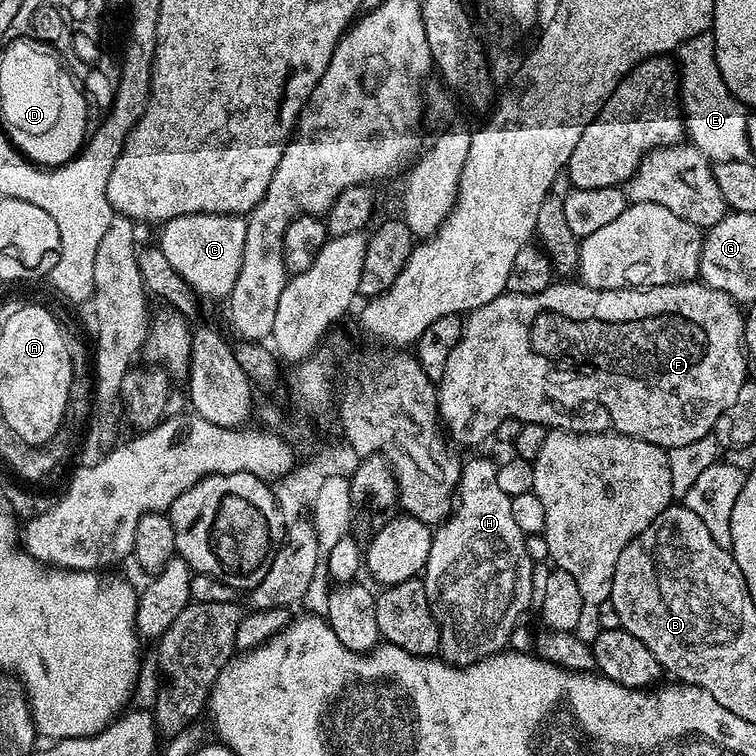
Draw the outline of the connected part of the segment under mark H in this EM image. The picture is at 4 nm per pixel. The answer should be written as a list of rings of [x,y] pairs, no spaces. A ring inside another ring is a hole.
[[[476,456],[472,461],[465,463],[460,470],[460,481],[456,487],[454,497],[454,507],[447,520],[433,531],[432,545],[430,546],[429,559],[424,564],[422,579],[426,598],[430,602],[432,617],[436,619],[436,626],[440,629],[438,641],[439,655],[449,664],[457,666],[467,666],[478,664],[484,657],[492,656],[505,647],[504,635],[515,626],[520,620],[520,615],[532,604],[532,556],[528,553],[528,544],[524,541],[524,532],[520,529],[520,524],[516,521],[516,512],[512,509],[513,497],[506,494],[506,490],[501,490],[498,486],[498,464],[497,461],[487,460],[484,456]]]

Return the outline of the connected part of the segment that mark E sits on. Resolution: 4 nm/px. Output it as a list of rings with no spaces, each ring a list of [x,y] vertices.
[[[711,31],[698,34],[680,45],[678,55],[680,103],[687,139],[711,162],[721,164],[731,160],[749,159],[753,155],[748,141],[750,112],[728,89],[726,82],[722,82]]]

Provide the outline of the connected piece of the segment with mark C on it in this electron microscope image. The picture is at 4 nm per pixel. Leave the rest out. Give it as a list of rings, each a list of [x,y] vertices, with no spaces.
[[[230,214],[179,215],[161,225],[158,247],[173,266],[177,277],[198,294],[212,298],[226,298],[238,280],[246,242],[247,219]]]

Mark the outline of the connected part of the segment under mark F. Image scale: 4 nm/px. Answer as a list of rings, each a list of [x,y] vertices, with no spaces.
[[[554,282],[546,290],[529,296],[505,294],[486,302],[486,306],[475,308],[463,317],[463,328],[457,344],[450,350],[445,370],[436,390],[438,415],[446,429],[447,435],[457,445],[480,444],[487,436],[491,437],[498,430],[503,420],[514,419],[532,422],[547,404],[565,404],[572,408],[583,400],[593,400],[608,411],[612,419],[611,427],[624,436],[634,436],[648,444],[657,444],[659,448],[673,450],[684,448],[687,444],[696,444],[704,435],[713,431],[718,416],[729,409],[737,399],[745,381],[748,380],[748,361],[744,359],[744,312],[741,305],[722,290],[712,288],[703,282],[677,282],[650,286],[649,288],[615,288],[598,290],[588,288],[585,284],[560,284]]]

